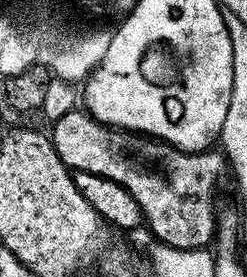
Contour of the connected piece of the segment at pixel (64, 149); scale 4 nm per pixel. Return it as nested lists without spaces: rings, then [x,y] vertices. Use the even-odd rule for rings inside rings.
[[[87,110],[68,111],[50,130],[50,138],[58,157],[72,171],[98,173],[98,177],[110,177],[118,181],[126,193],[138,203],[143,211],[143,222],[157,236],[159,242],[189,251],[195,247],[207,248],[213,242],[218,226],[216,211],[216,186],[220,183],[220,174],[226,171],[226,159],[219,150],[181,151],[180,148],[153,139],[135,131],[125,131],[119,127],[110,127],[99,123]]]

